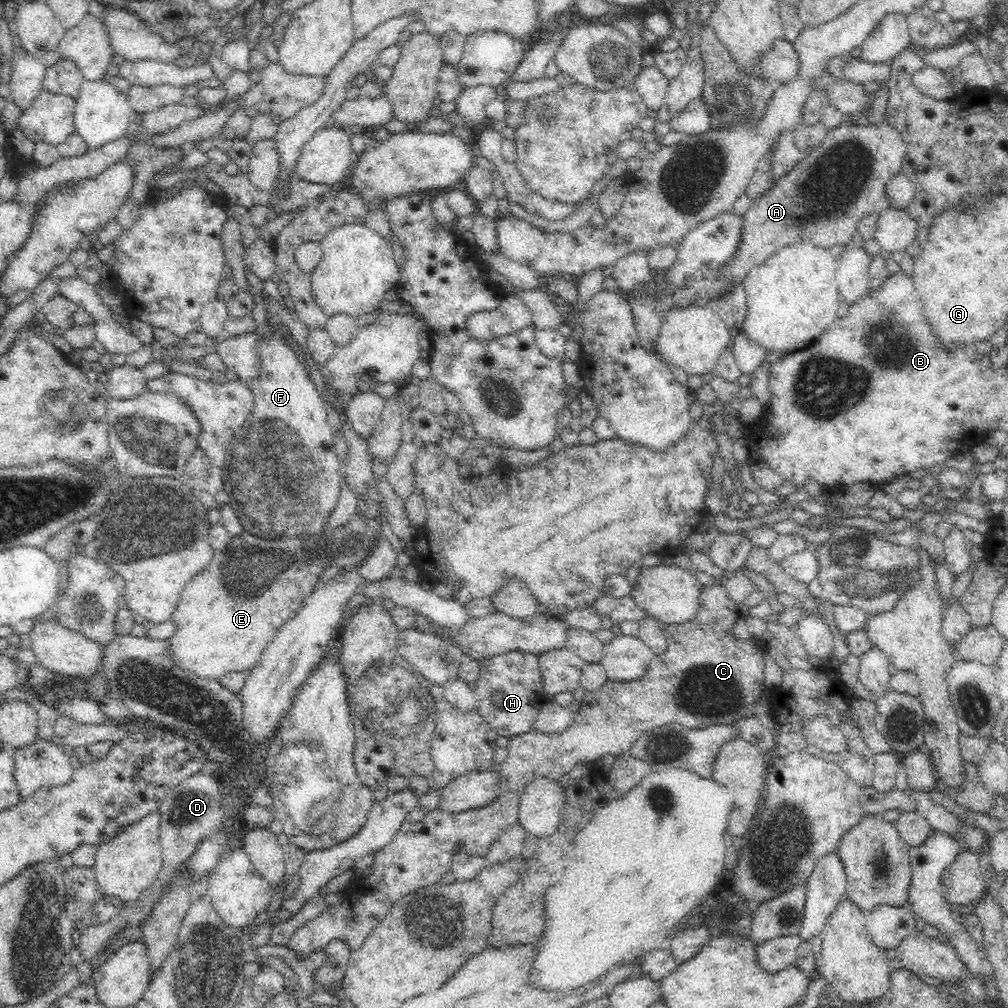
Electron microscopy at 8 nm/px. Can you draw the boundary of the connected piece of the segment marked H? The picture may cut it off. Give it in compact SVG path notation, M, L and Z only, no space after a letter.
M519 650L489 656L479 662L479 677L473 691L476 706L484 721L498 736L506 738L523 735L535 728L537 713L550 697L545 691L539 665L539 655Z

